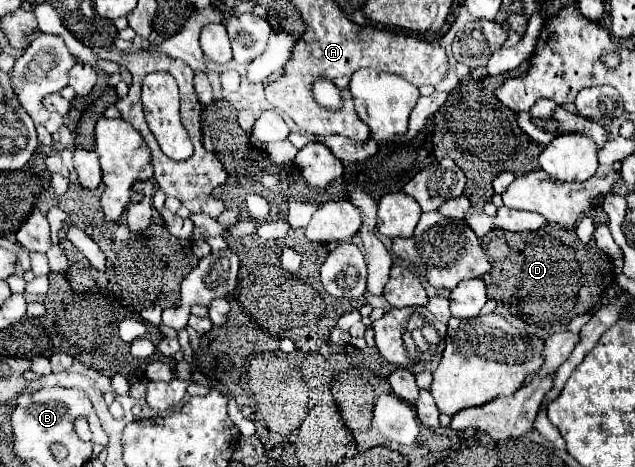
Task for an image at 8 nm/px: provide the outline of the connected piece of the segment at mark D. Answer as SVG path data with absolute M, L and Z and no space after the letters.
M545 224L537 232L523 234L511 234L507 230L495 228L481 238L481 246L485 248L493 266L491 272L483 276L483 282L487 286L487 298L505 306L511 314L523 314L525 324L541 328L567 326L575 316L585 314L589 306L593 306L615 280L611 258L605 252L597 250L597 244L593 240L589 244L583 244L577 238L575 230L563 230L555 224Z

